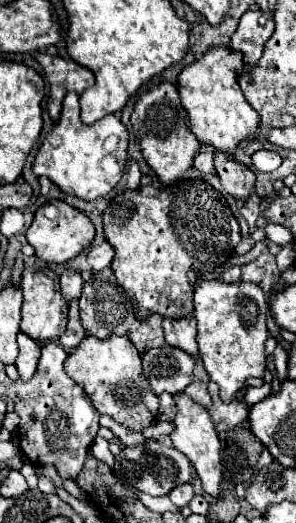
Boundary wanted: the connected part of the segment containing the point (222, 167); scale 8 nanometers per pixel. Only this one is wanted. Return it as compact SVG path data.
M215 151L215 171L229 195L249 199L255 185L255 173L247 165L239 163L235 157L225 157L225 153Z

